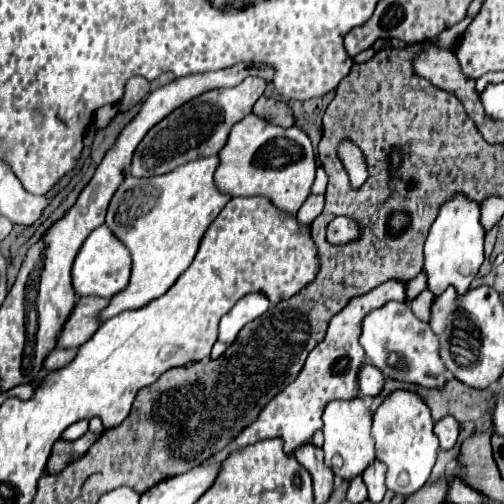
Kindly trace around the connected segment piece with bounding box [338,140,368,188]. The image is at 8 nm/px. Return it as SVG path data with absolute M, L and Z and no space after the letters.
M344 140L340 146L338 146L338 154L348 170L348 176L350 176L350 182L354 188L360 188L366 178L368 178L368 172L366 172L366 162L364 162L364 156L360 152L360 148L356 144L352 144L350 140Z

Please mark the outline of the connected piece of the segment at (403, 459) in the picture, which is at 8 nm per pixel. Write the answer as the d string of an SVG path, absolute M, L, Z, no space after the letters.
M398 390L376 410L372 424L372 438L376 442L376 460L384 462L388 468L386 488L390 492L410 496L428 482L440 448L432 428L434 422L430 410L414 392Z

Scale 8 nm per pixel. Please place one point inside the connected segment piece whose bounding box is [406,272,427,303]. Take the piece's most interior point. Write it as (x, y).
(415, 286)

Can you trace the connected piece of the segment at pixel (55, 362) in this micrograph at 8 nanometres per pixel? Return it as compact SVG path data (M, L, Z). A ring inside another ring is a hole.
M56 348L56 350L46 358L44 370L54 372L54 370L64 368L64 366L68 366L68 364L70 364L70 350L66 350L66 348Z

